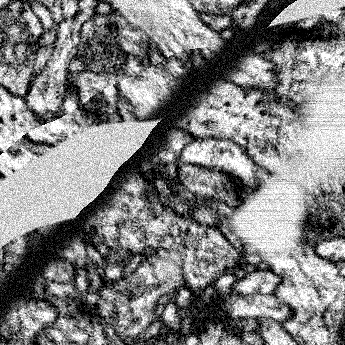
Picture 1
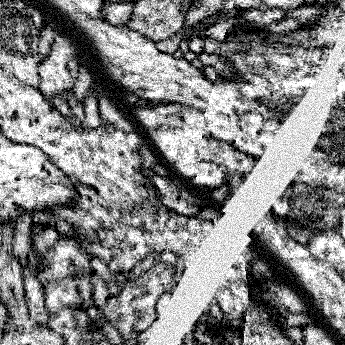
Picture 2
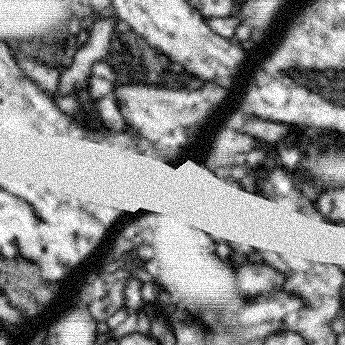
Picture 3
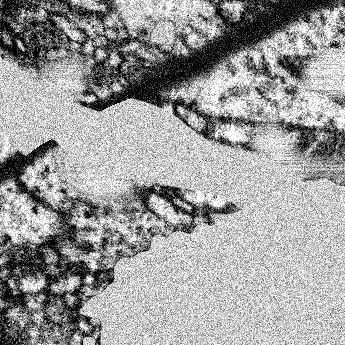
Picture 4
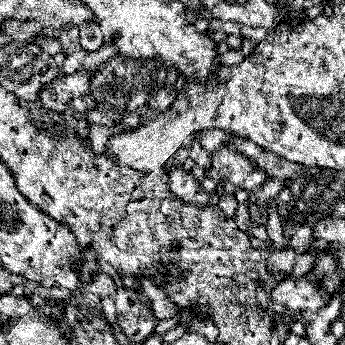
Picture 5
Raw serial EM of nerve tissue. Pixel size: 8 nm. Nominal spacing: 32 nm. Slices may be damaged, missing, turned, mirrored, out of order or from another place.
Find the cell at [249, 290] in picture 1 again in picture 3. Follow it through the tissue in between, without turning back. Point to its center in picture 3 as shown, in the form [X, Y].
[257, 278]

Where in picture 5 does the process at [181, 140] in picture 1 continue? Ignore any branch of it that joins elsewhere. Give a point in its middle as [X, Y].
[212, 141]

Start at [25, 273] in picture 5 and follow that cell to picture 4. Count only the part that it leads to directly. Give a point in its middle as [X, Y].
[11, 221]

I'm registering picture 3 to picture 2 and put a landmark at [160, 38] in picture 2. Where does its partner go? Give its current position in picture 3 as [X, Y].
[211, 15]

